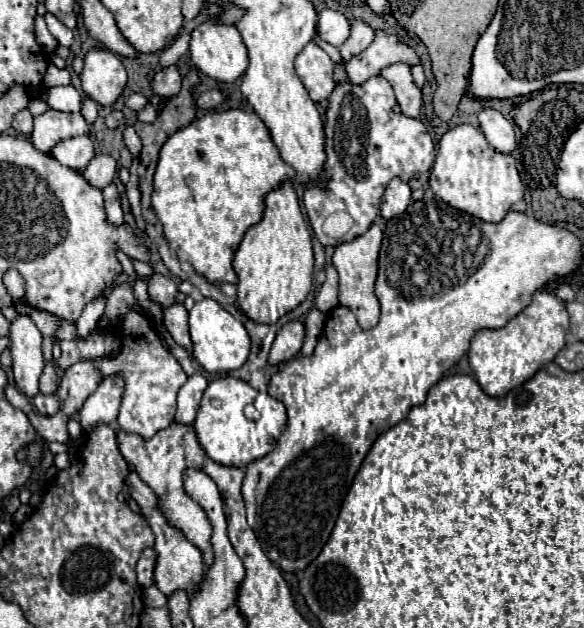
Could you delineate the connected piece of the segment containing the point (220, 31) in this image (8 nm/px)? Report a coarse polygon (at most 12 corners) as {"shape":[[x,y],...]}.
{"shape":[[206,21],[192,31],[198,71],[234,83],[248,55],[234,25]]}

